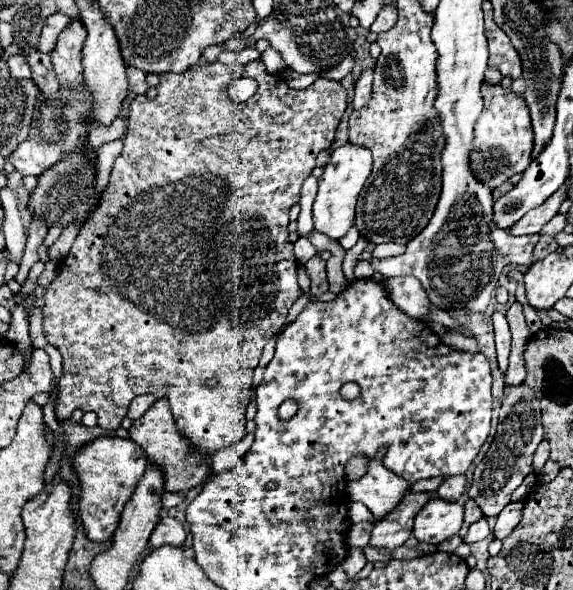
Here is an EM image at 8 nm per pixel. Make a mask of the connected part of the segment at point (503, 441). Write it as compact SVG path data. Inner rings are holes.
M506 386L504 400L500 408L500 422L496 436L486 452L486 456L478 462L474 470L474 482L468 490L468 496L476 500L482 508L484 516L498 516L500 510L510 502L510 494L522 484L522 480L532 472L532 456L542 442L542 422L540 422L540 404L532 388Z

